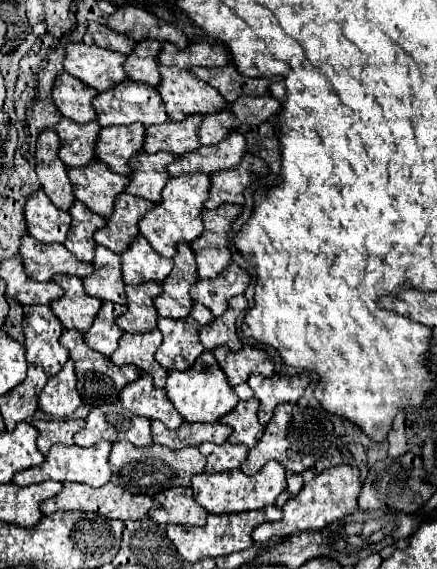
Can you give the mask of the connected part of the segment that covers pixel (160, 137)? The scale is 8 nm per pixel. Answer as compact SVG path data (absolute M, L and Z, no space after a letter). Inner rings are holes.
M192 114L182 122L164 122L160 126L148 126L146 128L146 142L144 152L172 152L176 156L188 154L198 150L202 144L198 140L198 124L202 122L200 114Z

